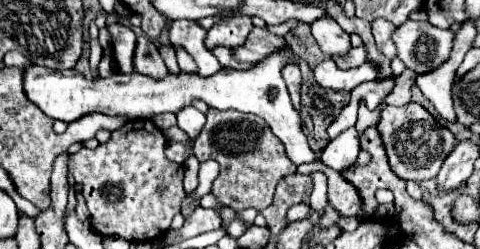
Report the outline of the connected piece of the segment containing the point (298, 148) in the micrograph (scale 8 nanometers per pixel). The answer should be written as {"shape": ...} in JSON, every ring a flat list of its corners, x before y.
{"shape":[[290,48,280,50,258,62,252,70,230,70,222,68,210,78,202,78,198,74,168,74,164,80,154,80,144,74,114,74,110,78,94,78,86,80,76,70,52,70,40,66,24,68,24,94,32,104,36,104,46,116,62,122,74,122,86,114,100,112,108,116,128,116,128,118,152,118,162,112,178,112,180,108,192,104,194,98,204,100,208,106,216,110,238,110,252,112,262,116,272,132,286,146,286,156,296,164,312,162,316,154,310,150,308,140,300,126,300,116,290,102,290,94,282,80,282,68,286,58,292,54]]}

